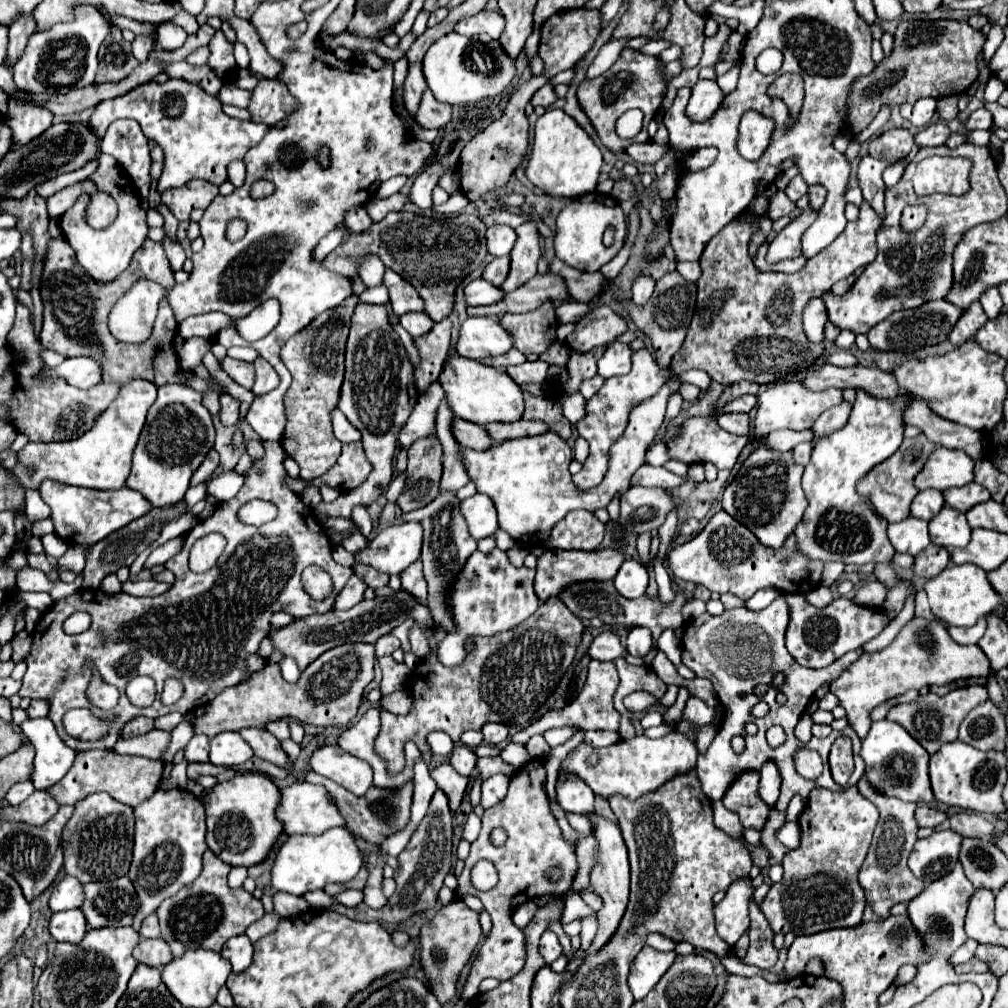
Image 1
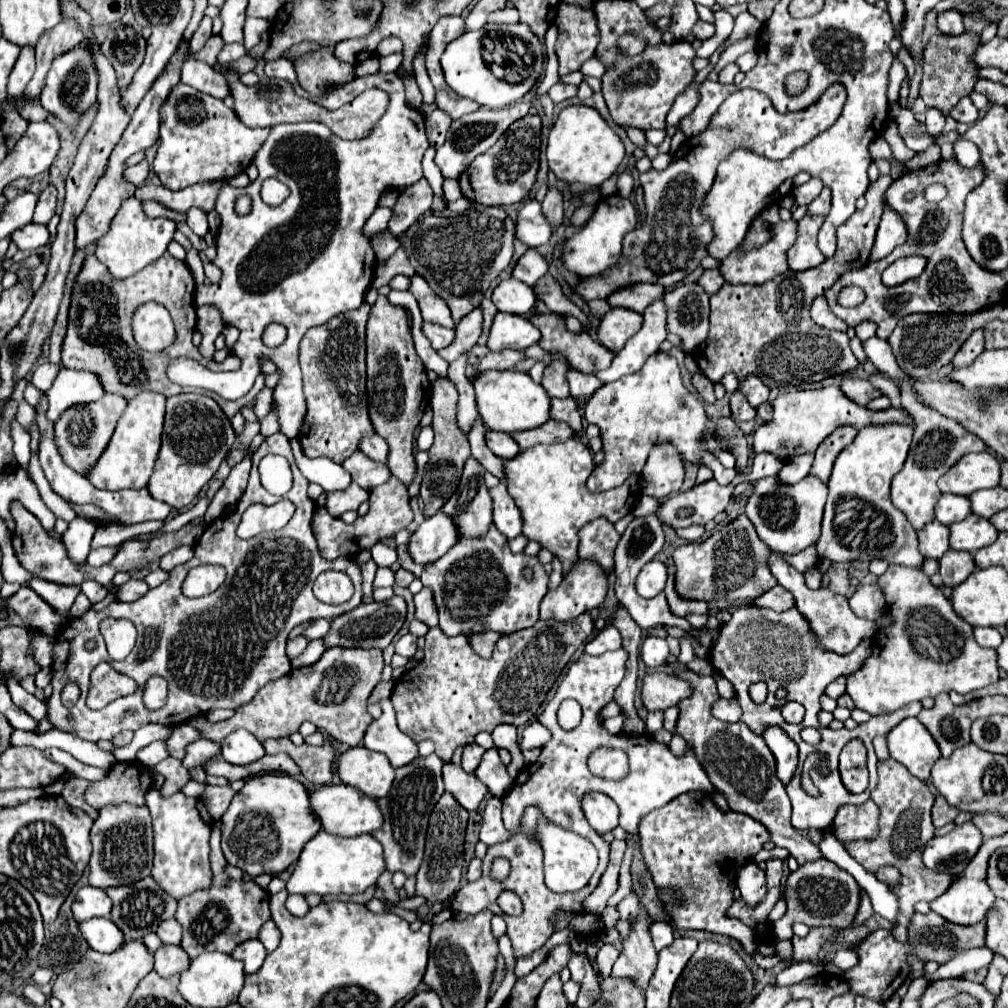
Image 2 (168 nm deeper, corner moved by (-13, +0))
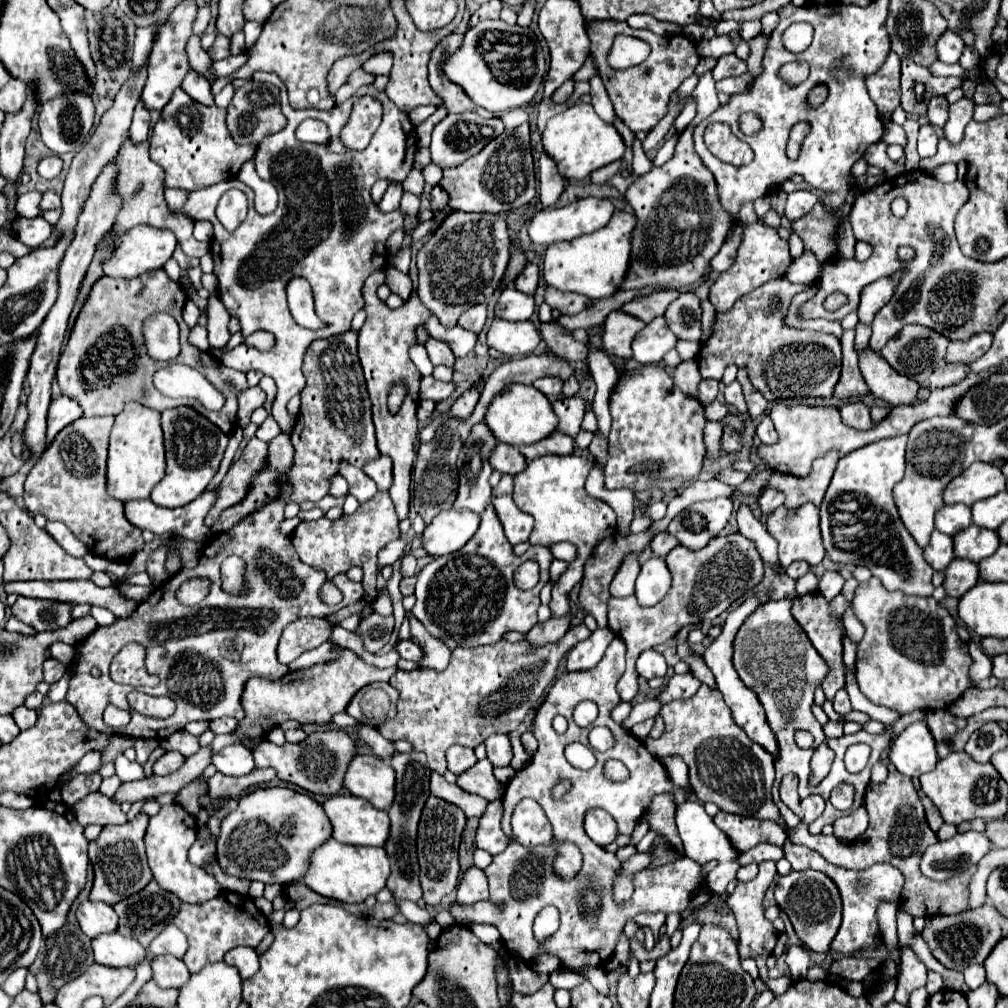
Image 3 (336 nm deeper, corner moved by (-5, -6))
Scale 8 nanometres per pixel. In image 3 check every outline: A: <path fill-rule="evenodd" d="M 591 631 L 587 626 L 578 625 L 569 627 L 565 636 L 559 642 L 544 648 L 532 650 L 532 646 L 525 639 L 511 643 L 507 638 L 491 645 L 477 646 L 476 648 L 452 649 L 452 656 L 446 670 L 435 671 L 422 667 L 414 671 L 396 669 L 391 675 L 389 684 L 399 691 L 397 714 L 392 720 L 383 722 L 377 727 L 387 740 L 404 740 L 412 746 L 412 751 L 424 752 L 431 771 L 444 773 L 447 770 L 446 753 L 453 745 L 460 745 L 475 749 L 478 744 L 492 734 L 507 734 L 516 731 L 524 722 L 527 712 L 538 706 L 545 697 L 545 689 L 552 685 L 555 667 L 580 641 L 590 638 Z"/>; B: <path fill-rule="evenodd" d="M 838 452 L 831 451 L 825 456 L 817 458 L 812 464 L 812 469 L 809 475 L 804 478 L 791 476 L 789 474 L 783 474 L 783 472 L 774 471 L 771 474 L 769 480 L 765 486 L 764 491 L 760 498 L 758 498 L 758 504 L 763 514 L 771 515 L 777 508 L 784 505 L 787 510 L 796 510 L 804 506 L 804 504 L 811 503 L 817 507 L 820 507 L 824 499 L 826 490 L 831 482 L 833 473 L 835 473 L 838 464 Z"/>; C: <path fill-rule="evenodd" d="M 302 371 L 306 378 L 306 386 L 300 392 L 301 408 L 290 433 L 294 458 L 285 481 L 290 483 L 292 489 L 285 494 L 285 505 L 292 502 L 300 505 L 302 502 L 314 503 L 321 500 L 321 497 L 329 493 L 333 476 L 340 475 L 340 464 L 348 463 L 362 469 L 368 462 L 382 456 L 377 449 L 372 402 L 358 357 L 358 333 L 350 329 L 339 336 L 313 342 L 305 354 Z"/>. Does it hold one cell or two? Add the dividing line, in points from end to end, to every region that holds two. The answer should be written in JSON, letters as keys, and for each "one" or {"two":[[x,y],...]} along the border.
{"A":"one","B":{"two":[[764,489],[769,487],[778,489],[784,496],[784,504]]},"C":"one"}

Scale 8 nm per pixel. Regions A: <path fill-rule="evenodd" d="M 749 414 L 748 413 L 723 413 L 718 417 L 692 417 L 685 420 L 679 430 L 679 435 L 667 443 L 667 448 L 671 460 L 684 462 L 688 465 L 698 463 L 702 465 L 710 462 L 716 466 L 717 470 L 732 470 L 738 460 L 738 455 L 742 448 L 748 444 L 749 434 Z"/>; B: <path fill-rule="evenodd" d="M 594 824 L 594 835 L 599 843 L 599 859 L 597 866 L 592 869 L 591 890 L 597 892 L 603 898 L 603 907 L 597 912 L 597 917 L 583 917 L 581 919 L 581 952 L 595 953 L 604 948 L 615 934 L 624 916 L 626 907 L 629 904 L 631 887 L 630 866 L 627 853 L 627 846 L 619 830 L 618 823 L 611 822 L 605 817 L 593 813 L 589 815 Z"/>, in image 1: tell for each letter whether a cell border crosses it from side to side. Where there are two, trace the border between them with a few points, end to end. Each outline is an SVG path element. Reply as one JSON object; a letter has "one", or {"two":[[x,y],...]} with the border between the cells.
{"A":{"two":[[715,417],[714,419],[727,431],[747,437]]},"B":{"two":[[597,917],[598,927],[588,951]]}}

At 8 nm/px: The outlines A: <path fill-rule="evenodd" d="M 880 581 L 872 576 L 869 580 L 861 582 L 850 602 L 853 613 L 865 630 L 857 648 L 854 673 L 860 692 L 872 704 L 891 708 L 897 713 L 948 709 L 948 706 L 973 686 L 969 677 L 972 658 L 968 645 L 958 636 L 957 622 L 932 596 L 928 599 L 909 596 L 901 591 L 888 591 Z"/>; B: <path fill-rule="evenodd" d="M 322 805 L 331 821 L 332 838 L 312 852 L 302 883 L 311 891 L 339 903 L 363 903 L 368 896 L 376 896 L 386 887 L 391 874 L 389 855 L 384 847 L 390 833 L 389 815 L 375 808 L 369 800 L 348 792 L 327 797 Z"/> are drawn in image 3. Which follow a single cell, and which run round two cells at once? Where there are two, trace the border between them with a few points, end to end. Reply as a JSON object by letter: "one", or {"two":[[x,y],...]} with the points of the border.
{"A":"one","B":{"two":[[332,836],[338,841],[354,846],[383,847]]}}

